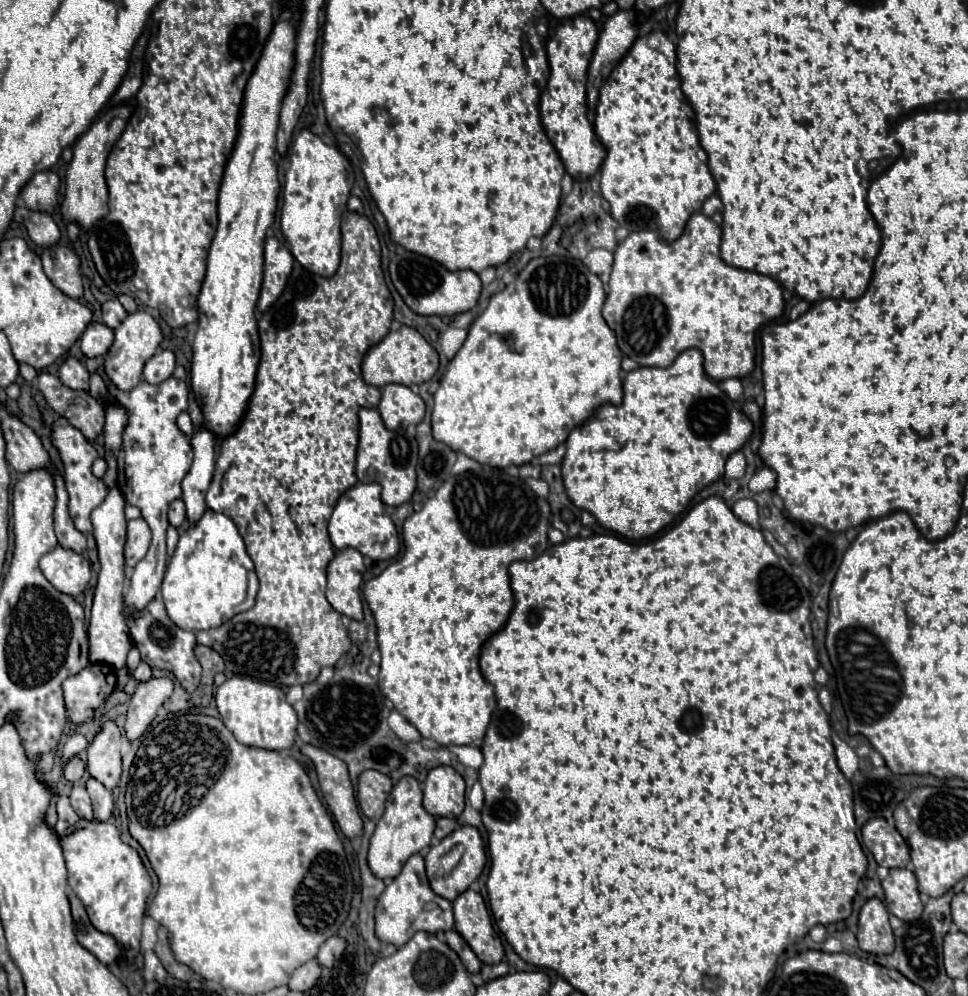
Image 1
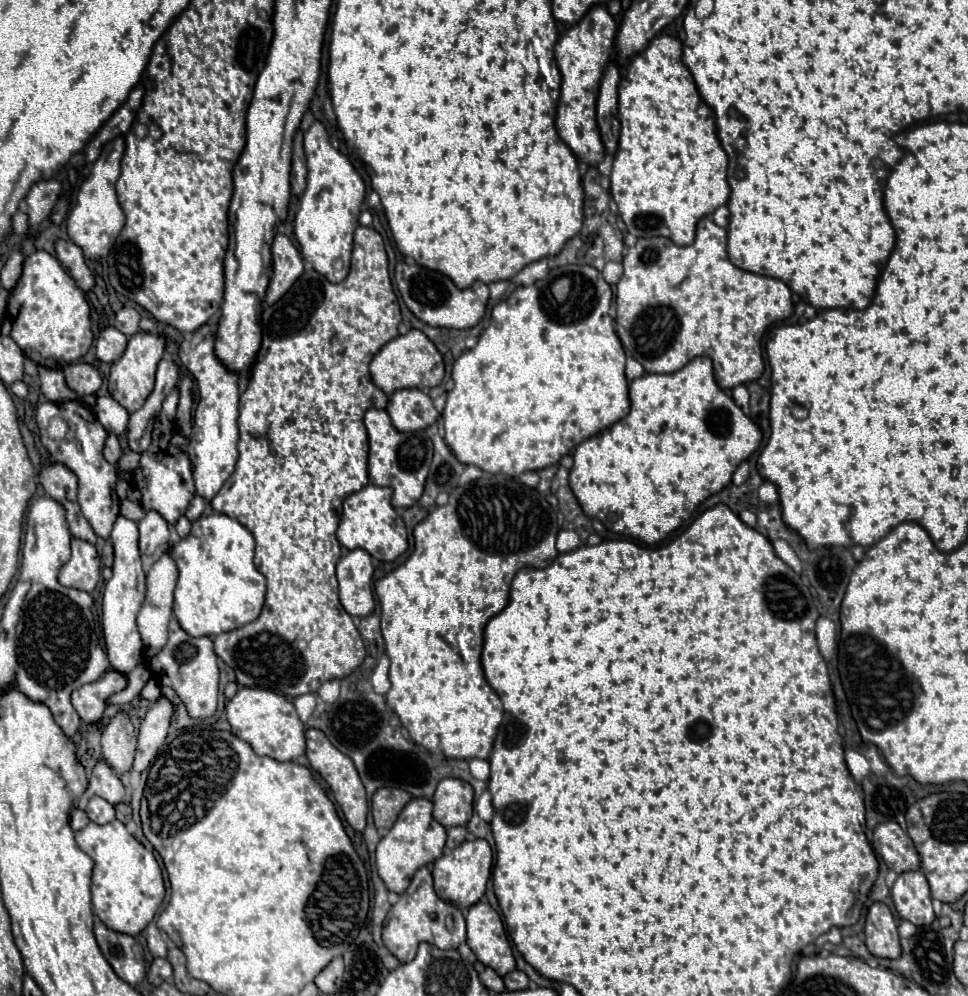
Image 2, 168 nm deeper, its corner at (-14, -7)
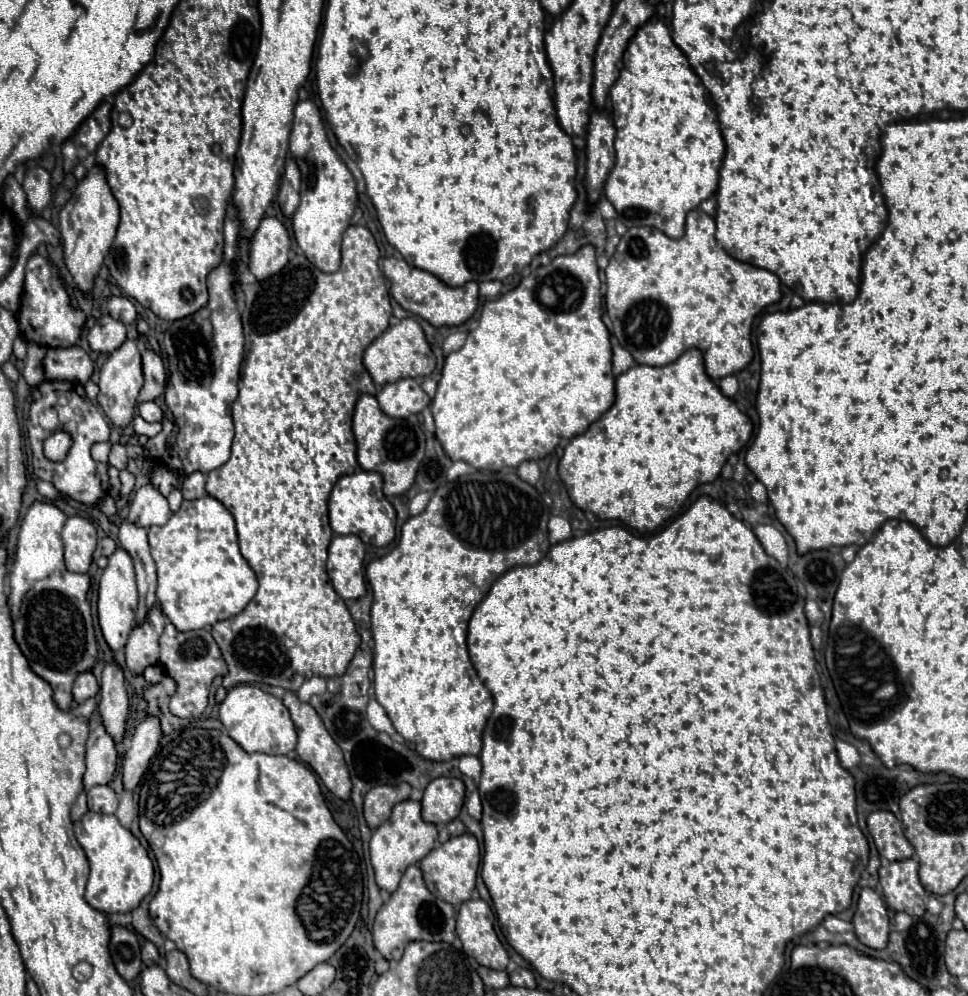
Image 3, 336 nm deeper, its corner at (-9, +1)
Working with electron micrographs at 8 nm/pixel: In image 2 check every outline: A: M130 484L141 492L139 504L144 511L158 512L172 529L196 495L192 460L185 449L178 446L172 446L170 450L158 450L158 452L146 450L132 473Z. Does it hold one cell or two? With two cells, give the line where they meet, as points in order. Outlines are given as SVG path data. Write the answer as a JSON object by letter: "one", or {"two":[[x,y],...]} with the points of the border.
{"A":"one"}

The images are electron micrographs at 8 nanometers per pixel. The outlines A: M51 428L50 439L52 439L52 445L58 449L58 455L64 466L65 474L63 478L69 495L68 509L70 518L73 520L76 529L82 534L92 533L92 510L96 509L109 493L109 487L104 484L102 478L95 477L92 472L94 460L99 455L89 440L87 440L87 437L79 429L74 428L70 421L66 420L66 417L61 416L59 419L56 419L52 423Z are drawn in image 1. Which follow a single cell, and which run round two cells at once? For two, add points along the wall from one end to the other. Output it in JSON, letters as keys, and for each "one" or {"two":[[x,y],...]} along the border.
{"A":"one"}

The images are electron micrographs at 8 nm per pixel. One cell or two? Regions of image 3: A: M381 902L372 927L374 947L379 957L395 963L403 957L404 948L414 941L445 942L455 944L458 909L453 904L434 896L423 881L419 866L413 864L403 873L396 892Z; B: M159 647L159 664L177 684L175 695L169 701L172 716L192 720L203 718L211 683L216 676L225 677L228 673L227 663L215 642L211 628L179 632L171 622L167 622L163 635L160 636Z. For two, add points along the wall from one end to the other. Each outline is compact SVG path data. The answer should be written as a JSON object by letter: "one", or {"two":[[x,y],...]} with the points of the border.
{"A":"one","B":"one"}

